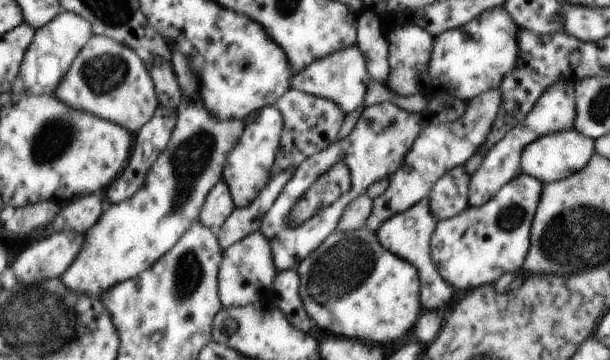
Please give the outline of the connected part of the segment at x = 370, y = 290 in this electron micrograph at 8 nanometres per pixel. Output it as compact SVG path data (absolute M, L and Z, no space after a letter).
M365 224L352 231L330 232L295 270L304 311L323 332L387 344L403 336L419 316L419 280L415 267L384 249L377 233Z

